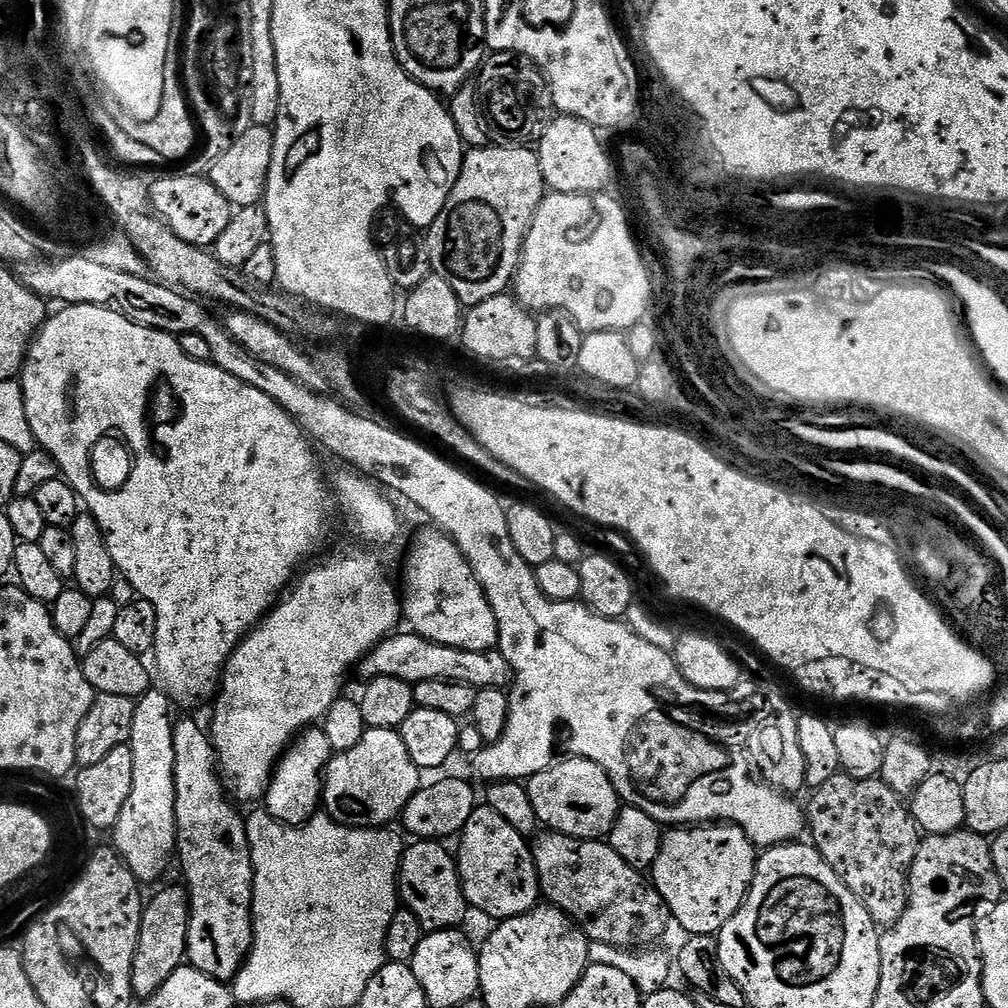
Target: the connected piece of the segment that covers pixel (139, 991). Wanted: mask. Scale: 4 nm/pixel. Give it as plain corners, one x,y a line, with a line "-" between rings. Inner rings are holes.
183,887
164,888
144,905
142,926
132,967
132,995
136,998
153,996
166,978
185,963
188,954
188,927
192,917
190,897

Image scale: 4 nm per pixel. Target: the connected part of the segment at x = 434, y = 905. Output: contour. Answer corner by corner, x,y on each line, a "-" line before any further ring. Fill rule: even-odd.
417,839
409,843
404,849
404,857
400,859
400,879
398,881
398,896
403,907
411,910
414,918
423,926
425,933
441,932
447,928
459,929
464,920
464,908
466,901
464,898
464,888
460,885
460,869
457,861
450,853
444,849
443,843
435,840

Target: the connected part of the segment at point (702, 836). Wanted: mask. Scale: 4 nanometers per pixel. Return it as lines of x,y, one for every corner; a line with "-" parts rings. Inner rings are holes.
713,822
703,826
676,826
663,833
660,841
660,853
653,862
650,869
651,883
655,884
660,897
666,902
671,919
676,920
685,928
688,936
716,936
734,918
734,914
744,904
744,899
748,896
748,887
752,884
752,876
756,872
756,861
758,859
758,849
755,844
750,842
750,838
736,824
725,824
723,822

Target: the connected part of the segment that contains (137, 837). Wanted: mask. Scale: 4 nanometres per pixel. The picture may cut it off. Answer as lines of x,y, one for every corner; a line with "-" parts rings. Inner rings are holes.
149,690
136,700
132,727
134,786
114,829
114,847
137,880
156,880
176,852
176,783
174,782
173,701
167,691

